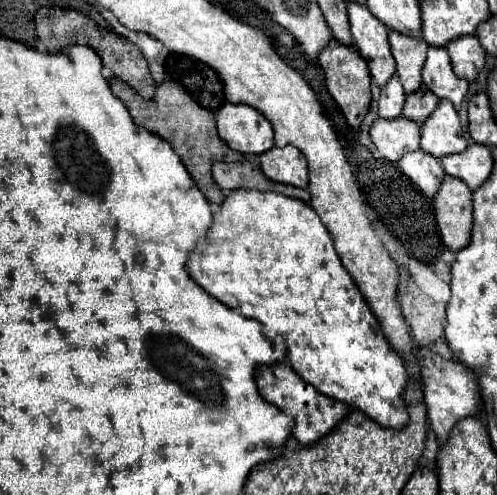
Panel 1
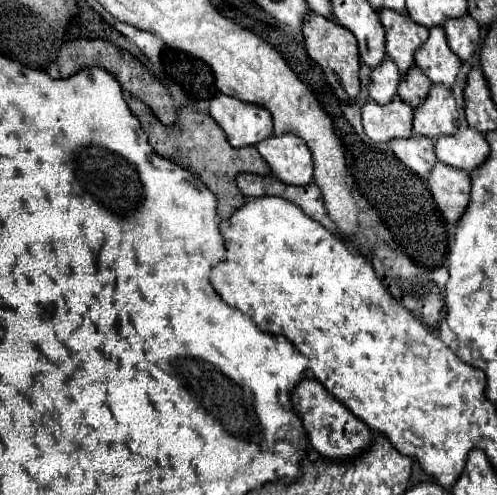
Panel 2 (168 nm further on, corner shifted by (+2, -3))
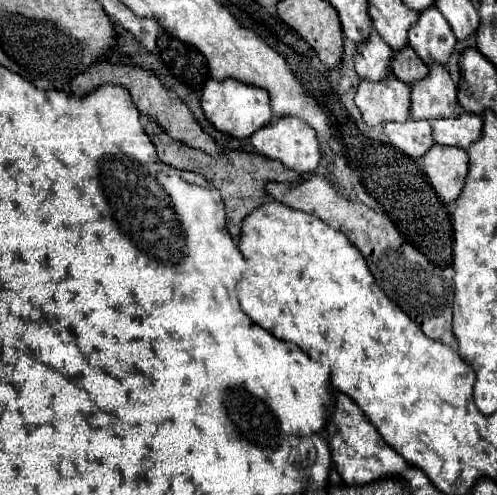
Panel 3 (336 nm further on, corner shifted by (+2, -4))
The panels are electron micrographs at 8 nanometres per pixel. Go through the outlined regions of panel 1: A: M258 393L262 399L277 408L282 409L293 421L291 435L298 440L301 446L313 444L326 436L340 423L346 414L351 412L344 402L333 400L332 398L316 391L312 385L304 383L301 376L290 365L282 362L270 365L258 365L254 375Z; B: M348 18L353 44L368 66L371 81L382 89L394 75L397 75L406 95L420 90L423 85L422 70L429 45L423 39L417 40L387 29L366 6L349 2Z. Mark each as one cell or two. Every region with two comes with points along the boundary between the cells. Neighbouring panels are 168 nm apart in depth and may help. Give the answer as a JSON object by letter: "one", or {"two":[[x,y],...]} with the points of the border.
{"A":"one","B":{"two":[[389,30],[388,43],[395,63],[395,74]]}}

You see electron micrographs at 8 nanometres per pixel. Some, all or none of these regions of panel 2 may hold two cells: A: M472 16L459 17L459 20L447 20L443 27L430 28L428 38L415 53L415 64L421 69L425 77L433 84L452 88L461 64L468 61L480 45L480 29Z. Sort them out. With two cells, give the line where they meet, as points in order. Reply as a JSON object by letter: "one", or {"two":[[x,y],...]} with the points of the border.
{"A":{"two":[[442,27],[448,47],[462,62]]}}

